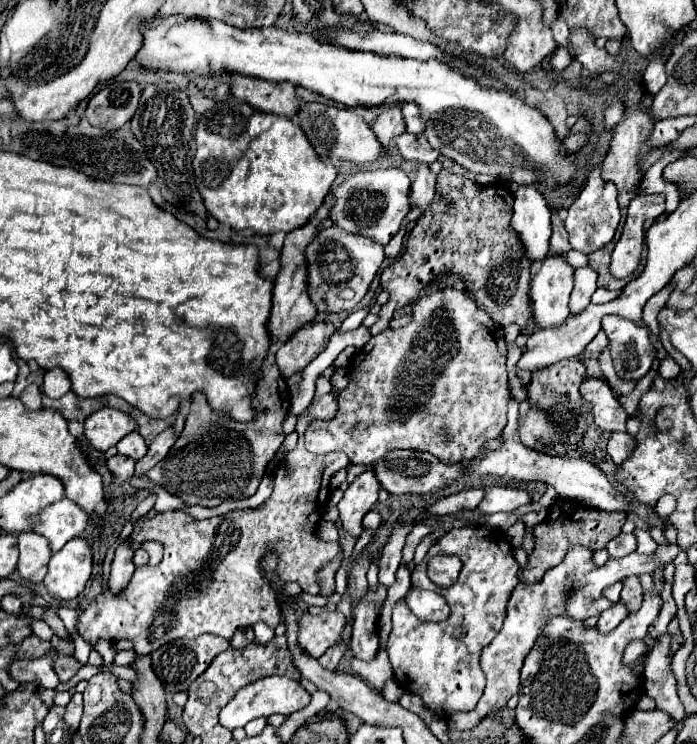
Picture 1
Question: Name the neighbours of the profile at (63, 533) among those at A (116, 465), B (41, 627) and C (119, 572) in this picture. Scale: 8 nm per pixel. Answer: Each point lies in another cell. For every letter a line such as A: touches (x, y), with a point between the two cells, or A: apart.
A: apart
B: apart
C: apart

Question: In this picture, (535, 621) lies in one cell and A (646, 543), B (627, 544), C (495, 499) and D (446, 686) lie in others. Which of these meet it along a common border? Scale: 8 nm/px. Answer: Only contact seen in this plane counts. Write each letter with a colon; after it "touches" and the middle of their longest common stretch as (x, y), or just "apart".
A: touches (645, 554)
B: touches (622, 557)
C: apart
D: touches (480, 655)

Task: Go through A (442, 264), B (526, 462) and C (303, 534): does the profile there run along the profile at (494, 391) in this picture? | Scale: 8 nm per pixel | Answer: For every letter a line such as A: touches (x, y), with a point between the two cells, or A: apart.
A: touches (482, 309)
B: touches (506, 416)
C: touches (325, 420)

